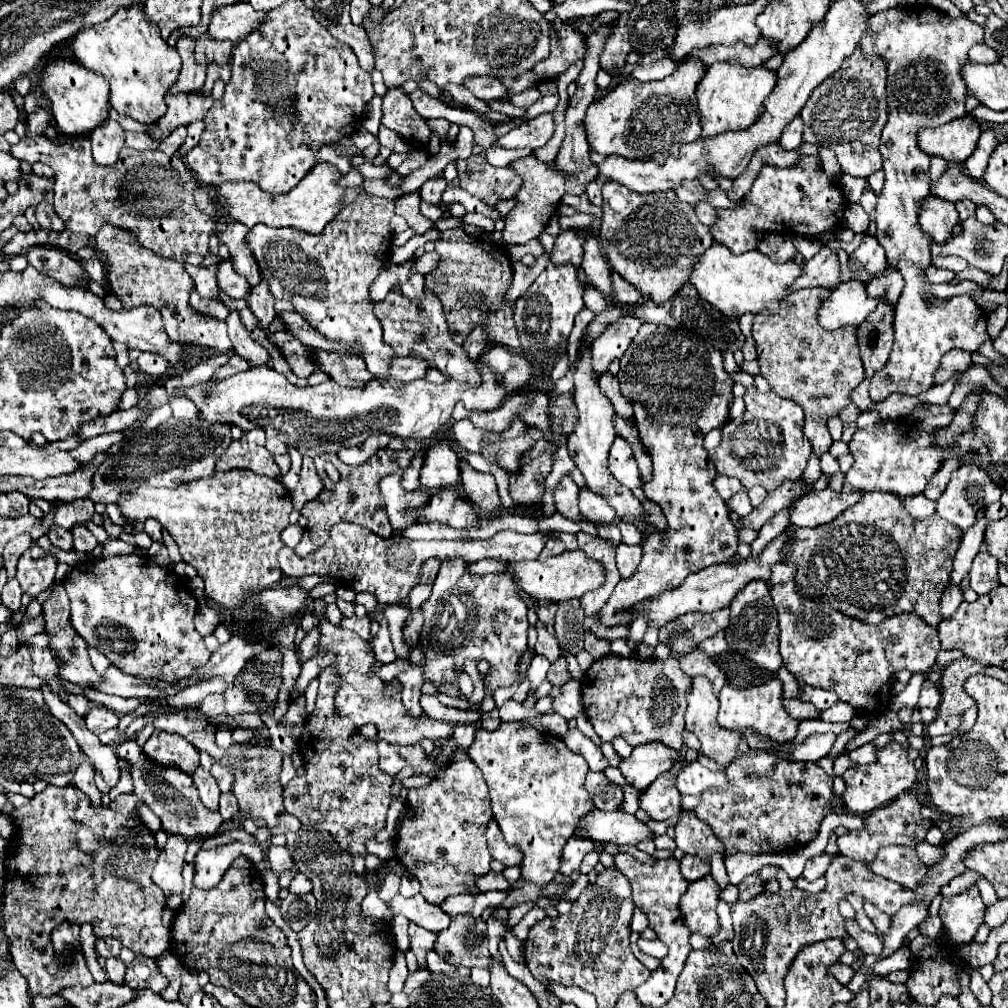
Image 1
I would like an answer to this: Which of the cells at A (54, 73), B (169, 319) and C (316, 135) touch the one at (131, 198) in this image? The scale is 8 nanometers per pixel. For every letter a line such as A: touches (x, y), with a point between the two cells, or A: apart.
A: touches (74, 136)
B: touches (140, 243)
C: touches (191, 171)

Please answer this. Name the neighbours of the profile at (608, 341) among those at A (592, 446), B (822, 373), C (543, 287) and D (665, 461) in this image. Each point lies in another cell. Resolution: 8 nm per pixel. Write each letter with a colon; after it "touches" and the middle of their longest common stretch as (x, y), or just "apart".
A: touches (591, 362)
B: apart
C: apart
D: touches (632, 340)

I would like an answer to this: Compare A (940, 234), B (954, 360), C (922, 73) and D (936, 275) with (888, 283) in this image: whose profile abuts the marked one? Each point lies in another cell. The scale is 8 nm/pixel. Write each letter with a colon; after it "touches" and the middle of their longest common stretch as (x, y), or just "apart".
A: apart
B: apart
C: touches (903, 286)
D: apart

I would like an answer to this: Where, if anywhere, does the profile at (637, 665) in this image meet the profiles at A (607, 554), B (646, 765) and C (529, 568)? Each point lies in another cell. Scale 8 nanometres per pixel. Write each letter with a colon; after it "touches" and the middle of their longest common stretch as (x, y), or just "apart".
A: apart
B: touches (660, 742)
C: apart

